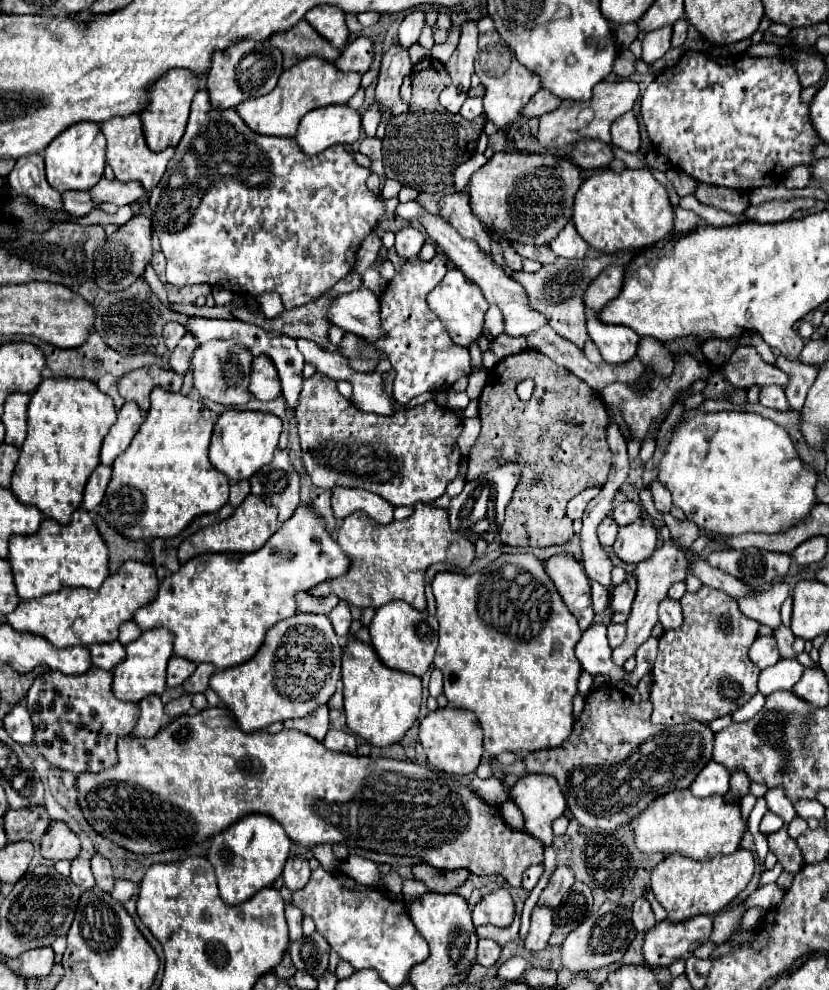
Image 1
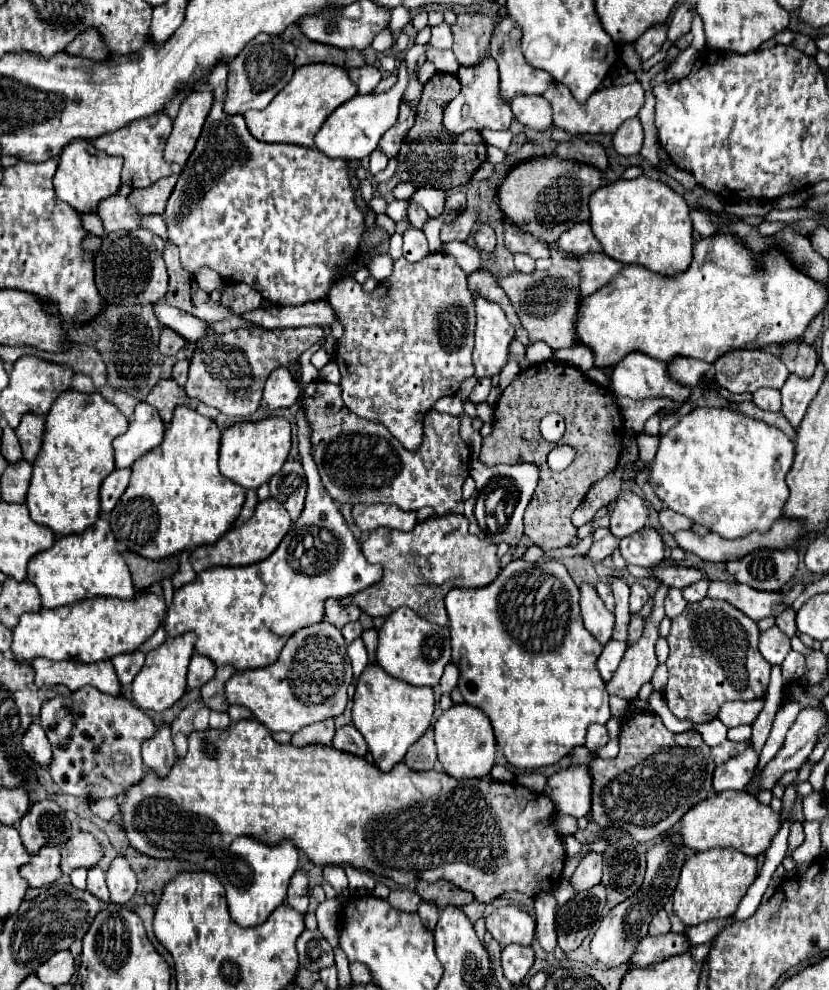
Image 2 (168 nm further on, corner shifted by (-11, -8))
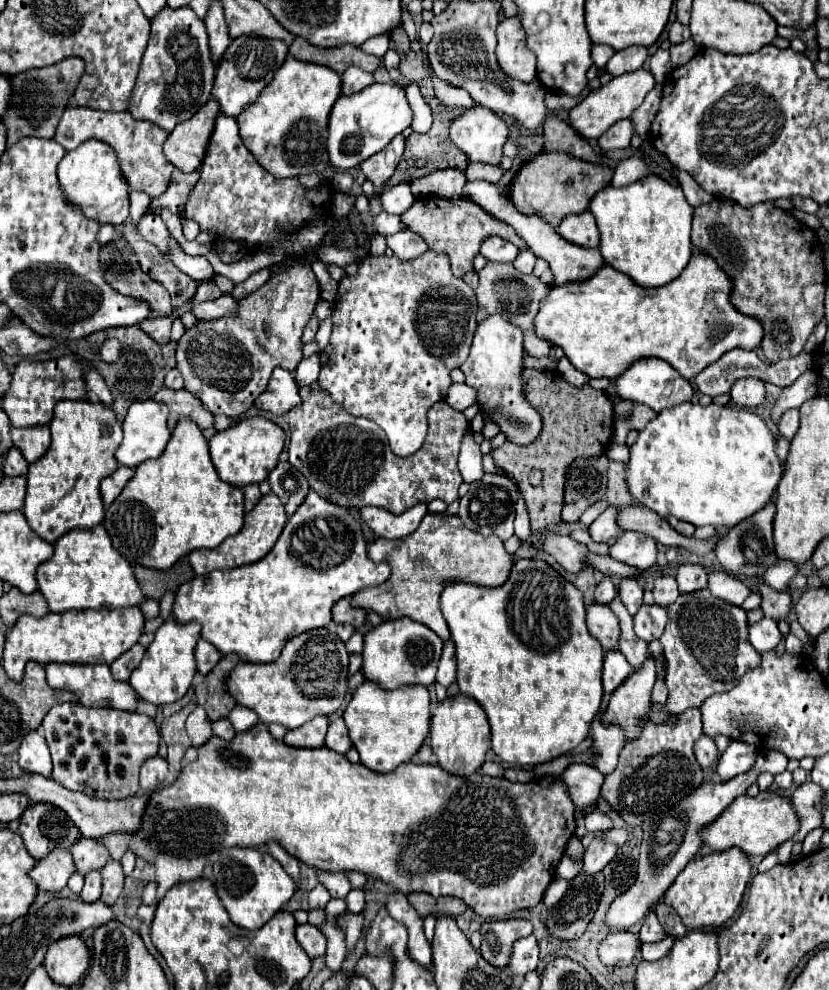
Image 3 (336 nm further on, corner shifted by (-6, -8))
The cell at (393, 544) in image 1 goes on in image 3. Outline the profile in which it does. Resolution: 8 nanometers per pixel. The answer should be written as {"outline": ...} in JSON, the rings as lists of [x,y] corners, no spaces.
{"outline":[[[426,514],[416,532],[402,540],[378,538],[368,544],[368,556],[374,562],[390,560],[394,554],[394,574],[382,586],[362,588],[352,596],[354,606],[374,610],[386,620],[408,616],[430,630],[444,642],[450,640],[450,630],[440,612],[440,594],[452,582],[470,582],[478,586],[500,586],[512,570],[512,556],[504,550],[498,536],[484,538],[478,532],[462,526],[462,520],[452,514]]]}

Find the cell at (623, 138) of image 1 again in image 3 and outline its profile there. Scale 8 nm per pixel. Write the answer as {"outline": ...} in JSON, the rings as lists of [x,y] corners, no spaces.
{"outline":[[[622,120],[616,122],[614,126],[610,126],[610,130],[606,130],[606,134],[602,134],[602,138],[598,138],[598,146],[602,150],[616,150],[616,148],[628,148],[630,140],[632,140],[634,128],[630,120]]]}

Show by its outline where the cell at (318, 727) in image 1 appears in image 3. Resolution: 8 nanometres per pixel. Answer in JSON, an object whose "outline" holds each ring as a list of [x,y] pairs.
{"outline":[[[314,718],[298,730],[288,730],[284,742],[296,748],[322,748],[328,730],[328,718]]]}

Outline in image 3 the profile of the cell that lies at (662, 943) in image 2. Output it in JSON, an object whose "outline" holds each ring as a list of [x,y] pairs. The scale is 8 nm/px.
{"outline":[[[610,932],[600,940],[598,956],[606,966],[628,966],[640,952],[640,944],[630,932]]]}

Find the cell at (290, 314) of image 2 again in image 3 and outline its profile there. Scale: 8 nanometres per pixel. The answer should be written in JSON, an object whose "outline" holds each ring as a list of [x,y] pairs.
{"outline":[[[222,294],[220,298],[216,298],[212,302],[200,302],[200,304],[190,306],[190,312],[198,320],[216,320],[216,318],[222,318],[224,314],[234,312],[236,308],[238,308],[236,300],[230,294]]]}

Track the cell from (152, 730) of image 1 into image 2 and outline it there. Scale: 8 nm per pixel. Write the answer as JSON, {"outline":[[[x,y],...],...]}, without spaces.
{"outline":[[[161,724],[153,738],[143,742],[143,762],[147,768],[155,770],[159,776],[165,776],[169,768],[175,764],[177,756],[171,742],[169,724]]]}

